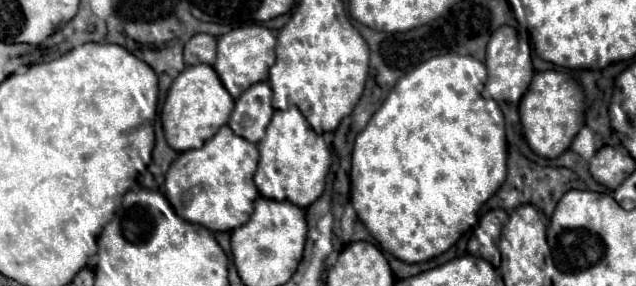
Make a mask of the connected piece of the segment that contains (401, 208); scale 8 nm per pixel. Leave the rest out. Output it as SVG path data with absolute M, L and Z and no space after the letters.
M448 51L445 54L437 55L427 59L425 63L419 63L411 68L407 73L395 83L379 111L369 119L367 127L357 135L355 147L353 147L353 159L351 159L351 170L349 177L351 179L351 203L361 219L361 223L367 227L367 231L375 237L376 242L383 251L389 251L397 259L405 263L421 263L429 261L441 253L445 253L451 245L455 245L464 233L473 229L479 222L479 213L483 203L503 185L507 174L507 156L508 143L505 135L505 121L503 113L498 104L493 99L483 97L487 81L486 66L469 57L469 55L460 55L454 51Z

